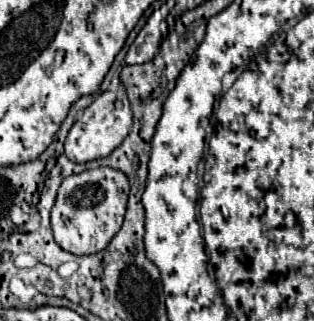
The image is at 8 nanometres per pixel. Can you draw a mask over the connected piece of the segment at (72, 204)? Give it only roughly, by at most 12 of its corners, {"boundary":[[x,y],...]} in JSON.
{"boundary":[[126,175],[66,177],[50,213],[72,255],[104,251],[122,227]]}

